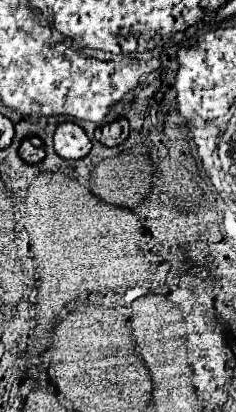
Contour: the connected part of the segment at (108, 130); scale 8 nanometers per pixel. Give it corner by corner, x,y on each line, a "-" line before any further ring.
119,116
117,120
103,124
103,126
99,126
99,130
95,130
95,138
105,146
117,146
127,136
129,136
129,122
123,116

